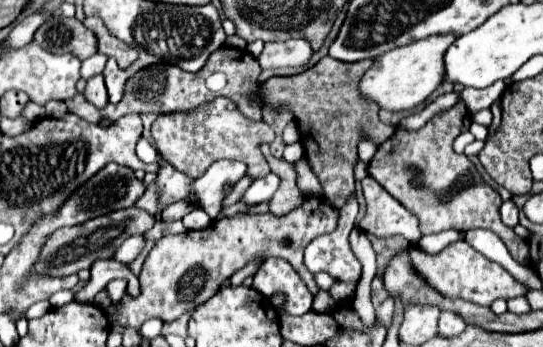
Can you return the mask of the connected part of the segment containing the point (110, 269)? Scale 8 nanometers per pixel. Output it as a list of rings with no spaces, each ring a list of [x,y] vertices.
[[[98,259],[91,266],[90,279],[86,286],[75,293],[75,301],[81,303],[93,303],[97,293],[103,290],[111,280],[117,279],[118,277],[128,280],[130,288],[127,289],[131,296],[138,296],[140,292],[138,278],[133,275],[125,264],[114,259]]]

